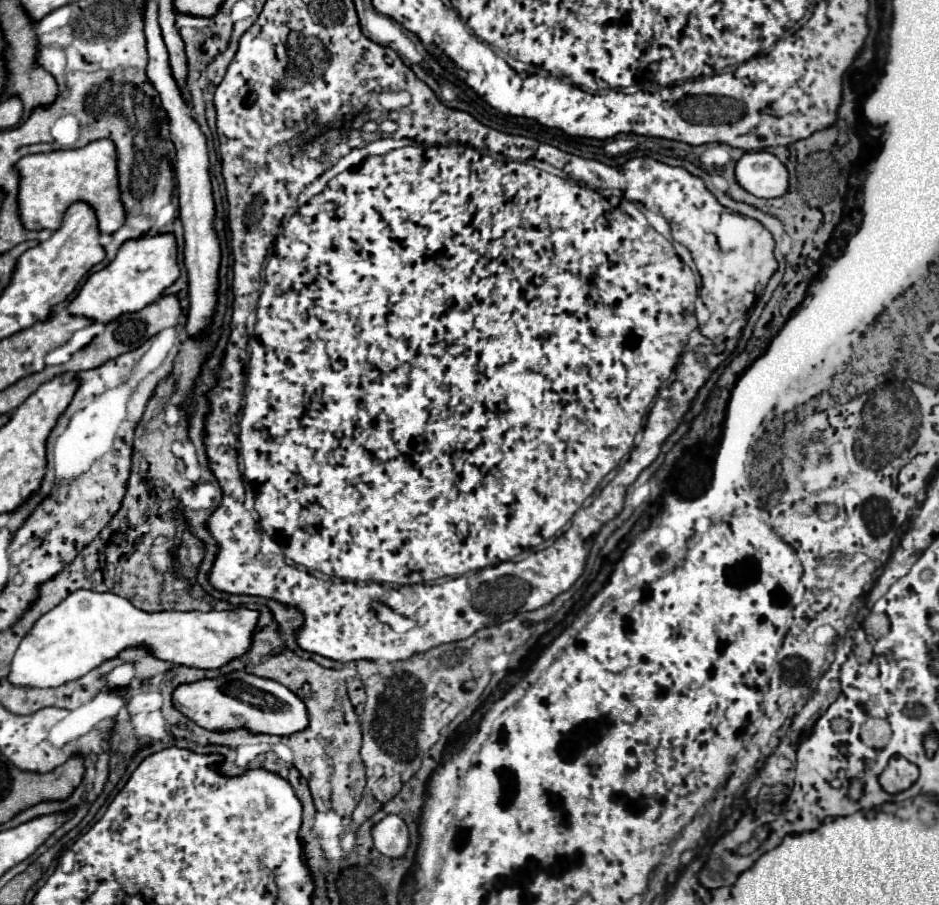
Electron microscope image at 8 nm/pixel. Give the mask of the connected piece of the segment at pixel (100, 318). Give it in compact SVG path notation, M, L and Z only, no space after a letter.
M171 232L167 234L145 234L143 238L131 238L119 248L115 260L103 270L91 274L81 286L79 294L69 304L69 312L75 316L91 318L93 322L109 322L127 312L137 312L157 300L165 288L179 278L177 244Z

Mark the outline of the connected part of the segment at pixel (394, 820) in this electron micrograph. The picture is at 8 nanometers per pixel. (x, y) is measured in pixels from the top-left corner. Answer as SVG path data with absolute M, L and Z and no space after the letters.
M385 816L379 824L373 828L373 842L375 848L389 856L389 858L401 858L405 856L409 848L409 830L407 824L399 816Z

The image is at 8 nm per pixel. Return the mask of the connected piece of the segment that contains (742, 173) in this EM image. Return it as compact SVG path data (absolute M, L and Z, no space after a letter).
M745 152L735 166L737 182L759 198L779 198L789 190L789 172L771 152Z

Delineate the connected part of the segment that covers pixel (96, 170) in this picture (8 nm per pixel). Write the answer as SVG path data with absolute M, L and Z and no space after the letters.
M103 138L75 150L55 150L47 154L25 156L17 162L17 168L21 174L19 212L25 228L57 230L63 222L65 210L79 200L91 204L97 212L101 234L113 234L119 230L119 226L123 226L125 210L121 202L117 150L113 140Z

